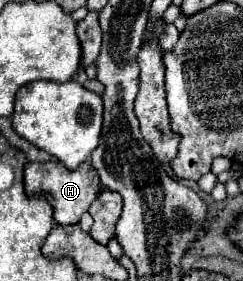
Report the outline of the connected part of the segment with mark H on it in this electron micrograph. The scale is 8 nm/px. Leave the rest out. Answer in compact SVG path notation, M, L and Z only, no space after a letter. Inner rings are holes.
M56 159L48 163L28 163L24 169L24 185L28 195L40 195L52 205L54 221L58 225L76 225L80 221L80 215L88 211L90 203L100 193L100 179L90 163L82 163L76 171L68 171Z

